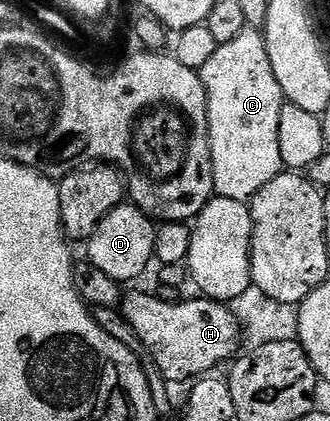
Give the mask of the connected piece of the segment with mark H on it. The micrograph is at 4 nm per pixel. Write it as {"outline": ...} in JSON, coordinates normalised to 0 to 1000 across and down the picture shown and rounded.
{"outline":[[[382,696],[367,710],[361,734],[385,770],[409,779],[427,831],[482,872],[488,891],[515,912],[570,910],[655,881],[645,876],[667,860],[691,862],[721,838],[718,810],[724,817],[736,803],[730,772],[685,720],[594,705],[576,717],[503,717],[479,701],[473,708],[464,698]]]}

